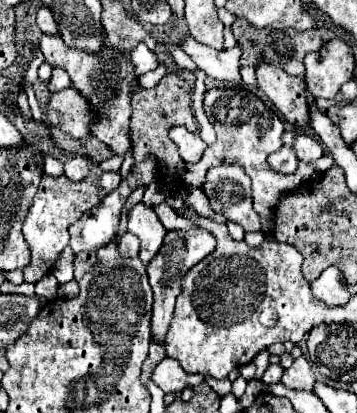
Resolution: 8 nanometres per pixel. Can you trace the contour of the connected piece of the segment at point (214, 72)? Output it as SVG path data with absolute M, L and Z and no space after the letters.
M183 37L179 41L181 49L193 59L193 63L205 71L209 77L217 81L229 81L229 83L241 83L239 75L239 57L242 55L239 45L233 49L225 49L221 53L215 53L215 49L207 49L207 45L201 45L193 37Z

